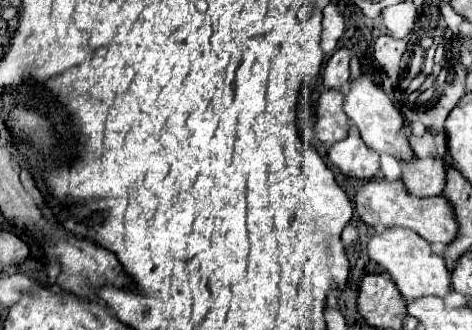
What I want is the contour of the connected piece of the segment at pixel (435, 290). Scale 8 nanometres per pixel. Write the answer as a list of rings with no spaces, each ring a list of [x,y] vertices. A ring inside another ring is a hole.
[[[394,227],[376,233],[368,241],[368,257],[384,267],[384,271],[394,279],[394,283],[398,285],[406,301],[412,301],[416,297],[426,297],[426,295],[446,297],[452,291],[450,273],[448,267],[444,265],[444,257],[436,255],[432,251],[432,245],[424,241],[418,233],[412,233],[412,229]]]

